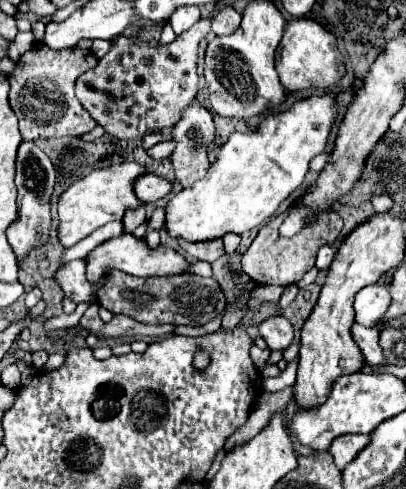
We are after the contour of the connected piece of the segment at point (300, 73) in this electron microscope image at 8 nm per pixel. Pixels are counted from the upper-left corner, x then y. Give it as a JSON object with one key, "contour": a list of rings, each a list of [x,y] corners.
{"contour":[[[296,18],[286,26],[286,32],[276,56],[276,70],[282,86],[288,92],[300,92],[306,88],[326,90],[340,82],[340,78],[346,74],[346,64],[342,60],[342,54],[338,52],[338,44],[334,36],[328,30],[324,30],[318,22],[310,18]]]}

